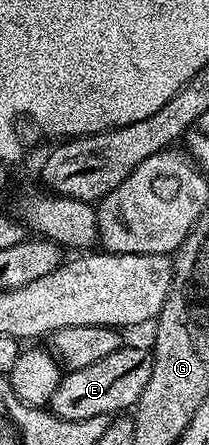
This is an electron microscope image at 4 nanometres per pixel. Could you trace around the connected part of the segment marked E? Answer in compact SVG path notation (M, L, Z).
M149 348L117 349L112 355L100 359L100 363L92 363L92 367L69 370L56 387L48 408L60 419L69 421L92 419L92 415L121 414L137 405L144 387L148 387L153 366L154 355Z

